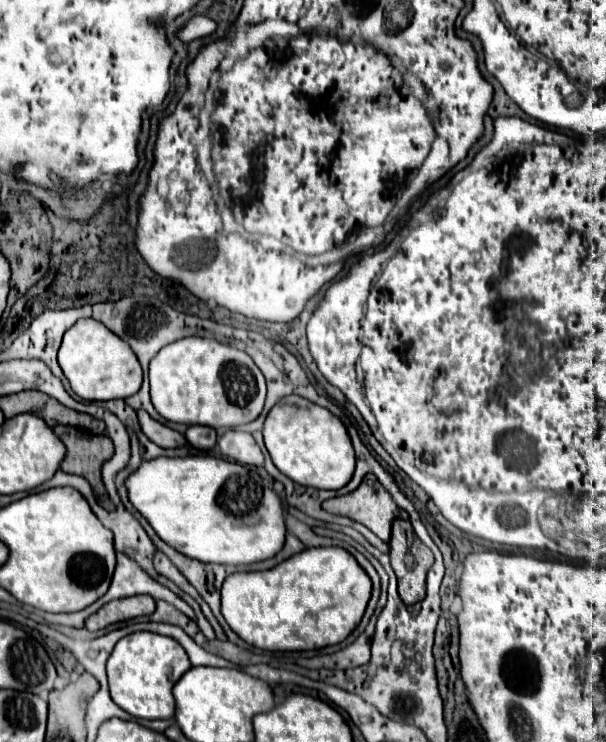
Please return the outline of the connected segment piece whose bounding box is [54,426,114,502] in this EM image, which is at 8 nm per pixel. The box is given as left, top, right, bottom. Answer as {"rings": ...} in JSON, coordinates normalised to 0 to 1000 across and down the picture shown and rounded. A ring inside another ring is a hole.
{"rings":[[[92,574],[89,582],[112,604],[102,633],[112,639],[139,642],[168,677],[168,671],[175,671],[175,658],[168,652],[168,625],[188,612],[185,593],[178,588],[129,582],[129,577],[119,574]]]}

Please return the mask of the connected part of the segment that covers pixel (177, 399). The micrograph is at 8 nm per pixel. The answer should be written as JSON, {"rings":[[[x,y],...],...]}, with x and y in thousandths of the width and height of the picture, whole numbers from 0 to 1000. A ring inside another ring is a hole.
{"rings":[[[304,456],[290,464],[271,466],[248,488],[248,534],[261,558],[281,569],[297,569],[307,574],[333,571],[350,577],[389,577],[426,563],[439,539],[439,515],[419,485],[366,461],[350,456]]]}

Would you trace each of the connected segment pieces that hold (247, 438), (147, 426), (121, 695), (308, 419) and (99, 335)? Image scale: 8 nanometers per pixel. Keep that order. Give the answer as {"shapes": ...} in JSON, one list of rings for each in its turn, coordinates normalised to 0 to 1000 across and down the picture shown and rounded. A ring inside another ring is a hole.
{"shapes":[[[[376,580],[373,585],[363,588],[360,604],[363,604],[366,615],[373,615],[376,620],[386,620],[386,623],[396,623],[406,628],[432,628],[436,625],[436,615],[432,615],[426,598],[419,596],[416,585],[409,585],[409,582]]],[[[231,553],[231,555],[228,555],[228,563],[231,563],[234,582],[238,582],[254,598],[261,598],[264,604],[297,604],[297,601],[307,598],[307,590],[304,590],[297,582],[271,574],[271,571],[264,571],[264,569],[257,569],[254,563],[244,561],[244,555]]],[[[224,852],[205,857],[178,887],[178,922],[185,943],[221,968],[277,970],[287,968],[290,946],[284,938],[287,922],[317,900],[304,873],[277,857],[254,852]]],[[[469,534],[439,561],[436,596],[455,631],[492,652],[558,660],[571,655],[584,636],[584,604],[571,574],[545,553],[498,536]]],[[[129,431],[109,450],[96,474],[96,491],[116,512],[119,526],[139,539],[185,539],[221,534],[234,520],[234,496],[211,464],[165,434]]]]}

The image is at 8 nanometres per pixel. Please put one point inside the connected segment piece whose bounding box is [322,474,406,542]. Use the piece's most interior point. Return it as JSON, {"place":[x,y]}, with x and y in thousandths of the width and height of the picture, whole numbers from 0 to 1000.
{"place":[612,679]}

